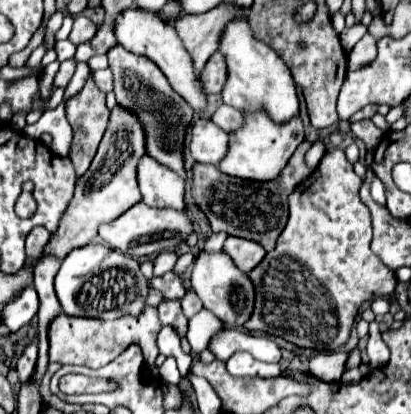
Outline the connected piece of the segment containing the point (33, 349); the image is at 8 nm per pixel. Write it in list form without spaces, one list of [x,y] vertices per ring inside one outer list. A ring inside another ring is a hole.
[[[32,343],[26,345],[22,355],[20,355],[20,359],[18,359],[18,363],[16,363],[16,371],[18,371],[22,383],[26,383],[30,379],[30,375],[34,373],[34,369],[36,369],[36,357],[38,357],[38,347],[32,345]]]

